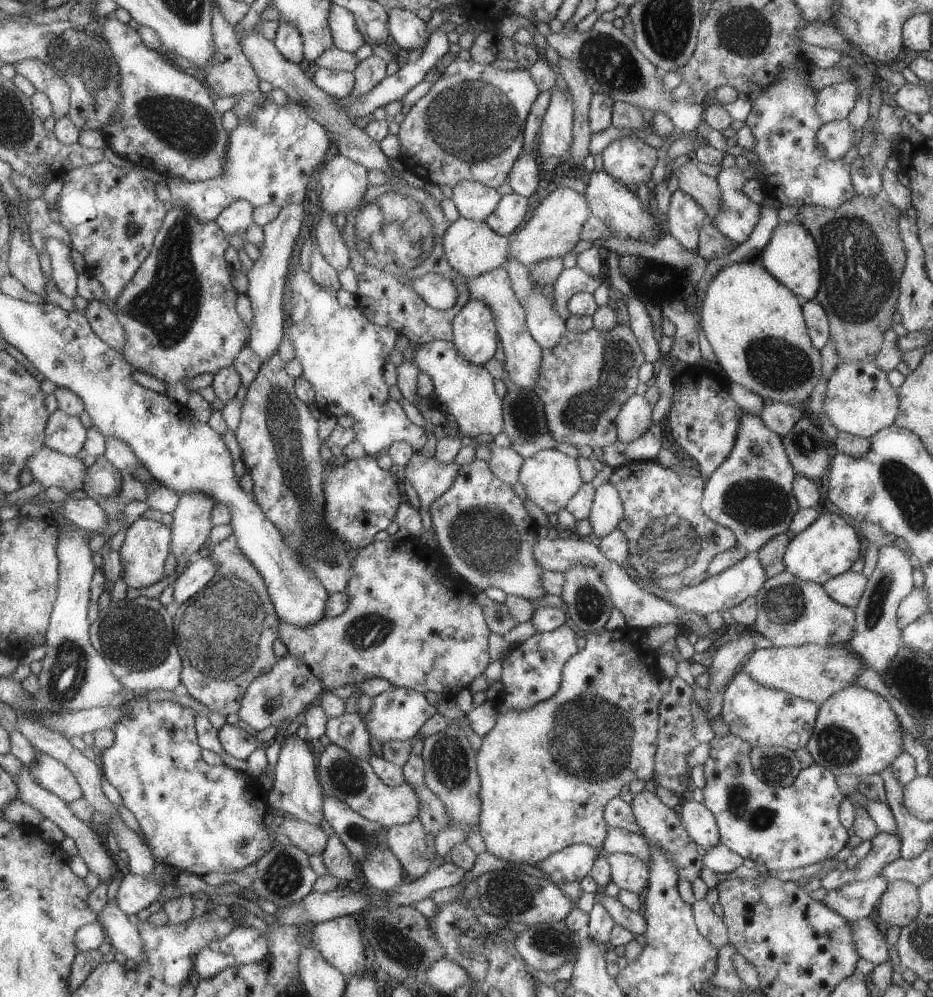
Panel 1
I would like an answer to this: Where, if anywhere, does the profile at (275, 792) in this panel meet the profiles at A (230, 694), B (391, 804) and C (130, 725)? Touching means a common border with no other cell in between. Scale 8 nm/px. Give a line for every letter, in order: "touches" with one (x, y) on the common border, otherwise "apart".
A: apart
B: touches (317, 776)
C: touches (265, 801)

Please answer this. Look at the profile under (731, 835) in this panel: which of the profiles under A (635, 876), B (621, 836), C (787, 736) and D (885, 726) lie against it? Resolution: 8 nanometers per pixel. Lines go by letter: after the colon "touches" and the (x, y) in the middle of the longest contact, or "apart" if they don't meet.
A: apart
B: apart
C: touches (741, 738)
D: touches (824, 768)

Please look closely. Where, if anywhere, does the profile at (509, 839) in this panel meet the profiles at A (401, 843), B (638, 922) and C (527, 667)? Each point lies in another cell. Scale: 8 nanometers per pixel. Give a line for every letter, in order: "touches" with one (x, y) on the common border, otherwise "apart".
A: apart
B: apart
C: touches (547, 698)

